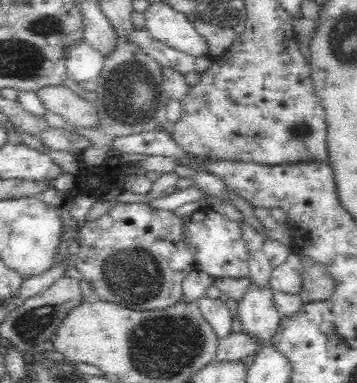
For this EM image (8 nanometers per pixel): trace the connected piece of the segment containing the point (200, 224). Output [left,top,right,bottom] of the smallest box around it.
[188,207,248,278]

